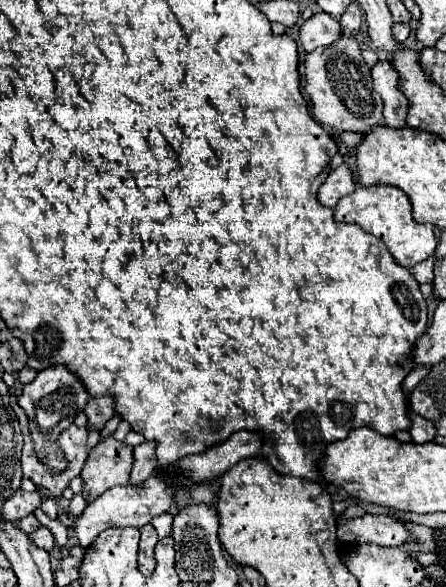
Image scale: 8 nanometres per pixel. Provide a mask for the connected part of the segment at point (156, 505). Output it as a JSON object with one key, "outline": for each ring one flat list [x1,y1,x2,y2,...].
{"outline":[[152,475,146,485,142,487,112,487,106,493,102,493,96,501,92,501,86,511,78,517,78,519,70,519,68,515,60,515,58,519,68,527,74,529,80,547,88,547,102,531,110,529,110,527,136,527,140,529,142,525,146,525,152,517,166,513,174,503,174,489,166,483,160,481,160,477]]}

